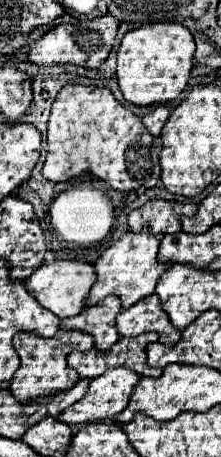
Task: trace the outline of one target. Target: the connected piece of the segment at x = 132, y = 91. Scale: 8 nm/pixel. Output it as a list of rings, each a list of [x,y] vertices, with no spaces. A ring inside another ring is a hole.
[[[156,22],[130,30],[118,50],[118,84],[124,98],[134,106],[166,104],[176,100],[188,86],[194,64],[194,38],[182,24]]]

